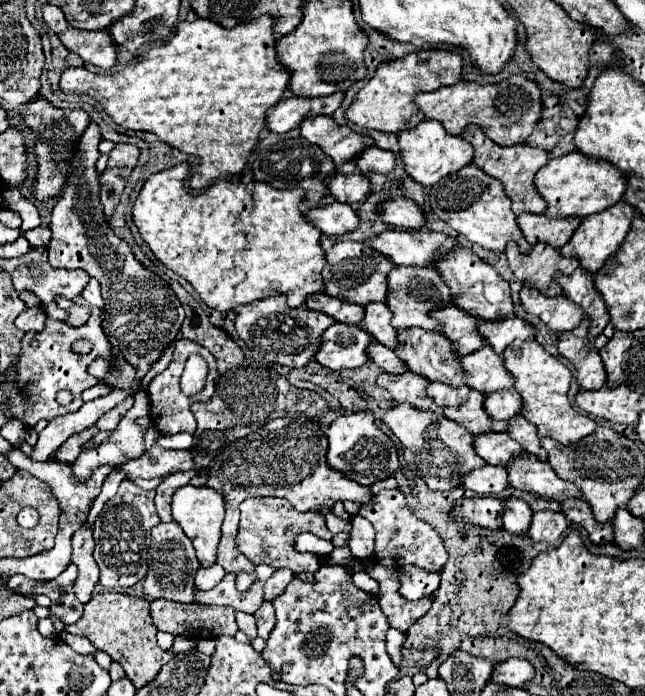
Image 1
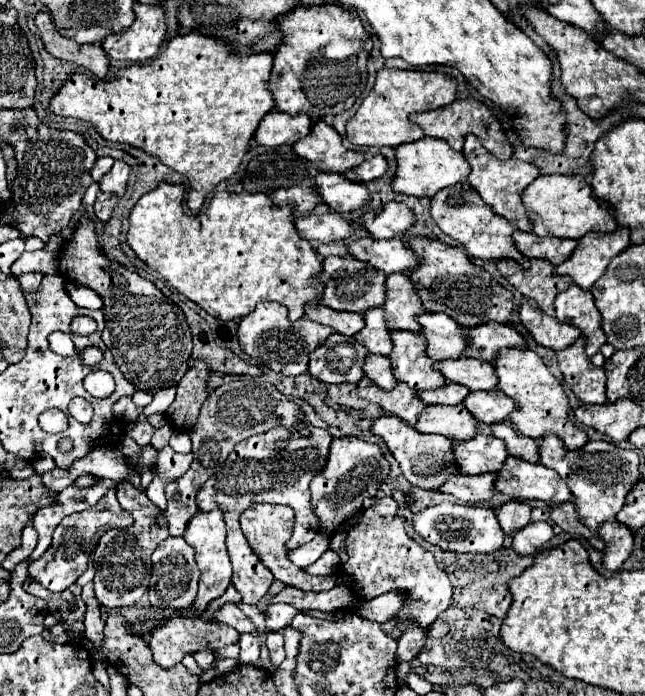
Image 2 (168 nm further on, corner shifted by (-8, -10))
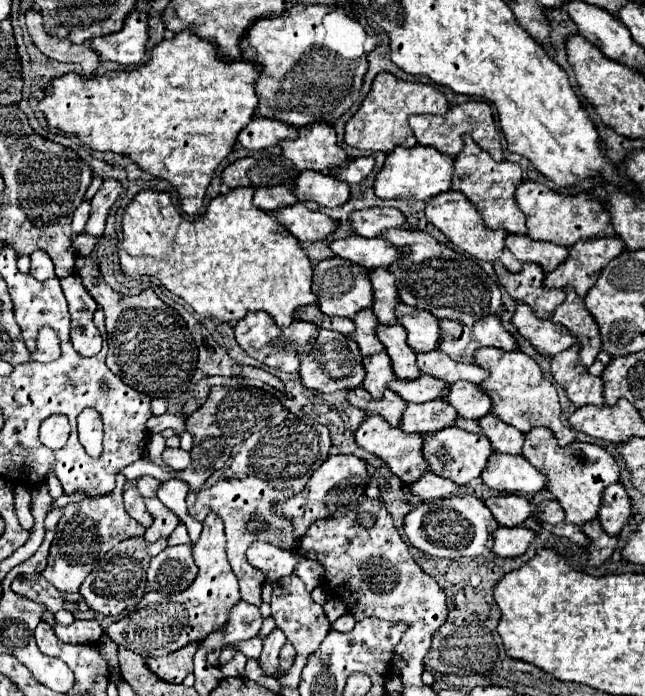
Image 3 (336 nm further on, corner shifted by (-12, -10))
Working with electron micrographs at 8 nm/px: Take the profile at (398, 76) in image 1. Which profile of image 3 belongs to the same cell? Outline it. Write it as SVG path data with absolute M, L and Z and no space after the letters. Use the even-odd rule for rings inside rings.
M380 72L374 78L372 88L368 96L364 98L364 102L360 104L360 108L356 110L356 114L346 122L344 142L352 148L376 150L384 154L392 152L396 146L412 148L416 146L416 138L412 138L408 116L410 114L444 114L444 112L448 112L448 102L430 84L404 82L388 72Z

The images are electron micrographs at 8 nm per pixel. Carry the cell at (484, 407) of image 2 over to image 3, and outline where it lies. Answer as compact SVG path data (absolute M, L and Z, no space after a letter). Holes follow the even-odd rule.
M454 382L446 388L442 396L448 404L456 408L456 412L470 420L480 420L490 414L490 400L486 392L480 392L478 384L472 382Z

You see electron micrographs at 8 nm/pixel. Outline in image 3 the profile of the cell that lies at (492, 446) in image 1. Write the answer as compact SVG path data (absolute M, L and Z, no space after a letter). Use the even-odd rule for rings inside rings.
M448 426L438 432L422 434L422 438L424 438L422 454L428 462L428 472L434 472L436 476L448 478L460 486L466 486L474 478L478 478L488 462L488 456L494 452L490 440L486 440L484 434L470 434L470 432L456 428L456 426Z

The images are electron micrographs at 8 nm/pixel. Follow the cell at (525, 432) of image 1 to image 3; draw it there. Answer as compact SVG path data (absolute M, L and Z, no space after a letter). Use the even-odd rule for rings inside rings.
M488 414L488 416L480 418L478 424L482 428L482 434L492 442L492 448L496 452L520 454L520 444L522 444L524 434L520 434L516 428L504 424L494 414Z

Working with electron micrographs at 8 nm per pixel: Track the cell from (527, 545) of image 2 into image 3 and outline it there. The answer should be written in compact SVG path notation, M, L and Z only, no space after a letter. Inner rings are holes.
M524 526L496 528L492 536L494 536L492 552L496 556L500 556L500 558L516 558L516 556L522 556L526 552L526 548L530 546L530 542L534 540L532 530L528 530Z

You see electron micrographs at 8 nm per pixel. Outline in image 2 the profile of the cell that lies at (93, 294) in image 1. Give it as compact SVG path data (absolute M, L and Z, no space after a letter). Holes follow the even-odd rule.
M68 282L68 284L66 284L66 292L68 292L70 298L72 298L78 306L82 306L82 308L98 310L98 308L104 306L102 298L96 296L96 292L92 292L92 290L88 290L88 288L82 288L82 286L76 286L74 282Z

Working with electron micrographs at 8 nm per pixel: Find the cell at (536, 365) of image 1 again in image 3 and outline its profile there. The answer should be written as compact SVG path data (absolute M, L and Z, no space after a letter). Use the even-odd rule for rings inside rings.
M480 348L474 352L474 362L488 370L488 378L480 382L480 388L490 396L494 416L518 428L520 432L528 432L528 428L536 424L546 426L562 446L574 442L574 432L560 422L560 402L554 384L544 378L538 364L528 354L520 350L500 352L498 348Z

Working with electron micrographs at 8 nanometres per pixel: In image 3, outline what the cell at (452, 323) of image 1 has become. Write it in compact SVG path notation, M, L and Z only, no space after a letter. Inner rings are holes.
M404 302L396 306L398 324L406 328L406 342L414 352L436 350L440 328L436 318L428 310L416 310Z

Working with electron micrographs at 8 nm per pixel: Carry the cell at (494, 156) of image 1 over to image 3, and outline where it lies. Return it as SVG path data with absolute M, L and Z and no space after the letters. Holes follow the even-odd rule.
M462 136L464 138L464 148L462 152L454 158L454 174L452 174L452 190L462 192L480 212L482 222L486 228L496 230L502 228L508 234L526 234L526 218L520 212L516 200L514 200L514 190L522 184L522 170L514 162L496 162L488 152L480 150L472 136Z

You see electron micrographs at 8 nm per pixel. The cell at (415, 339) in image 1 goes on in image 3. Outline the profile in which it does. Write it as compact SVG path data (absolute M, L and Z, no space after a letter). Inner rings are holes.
M378 324L376 336L384 344L386 354L390 356L396 378L414 380L416 376L420 376L420 370L416 368L416 354L408 348L404 328L400 328L400 324Z

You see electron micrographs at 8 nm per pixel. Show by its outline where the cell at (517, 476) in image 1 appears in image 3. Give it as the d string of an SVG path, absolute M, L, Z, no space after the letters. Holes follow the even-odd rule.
M492 452L480 476L486 486L506 494L534 494L544 488L544 474L540 474L524 456Z

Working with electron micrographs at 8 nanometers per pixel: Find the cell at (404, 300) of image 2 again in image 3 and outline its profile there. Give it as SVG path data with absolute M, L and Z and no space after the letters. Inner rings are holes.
M376 268L368 272L368 278L372 280L372 294L374 294L374 304L372 310L378 318L380 324L394 324L396 322L396 302L400 298L396 296L396 286L394 286L394 276L386 268Z

